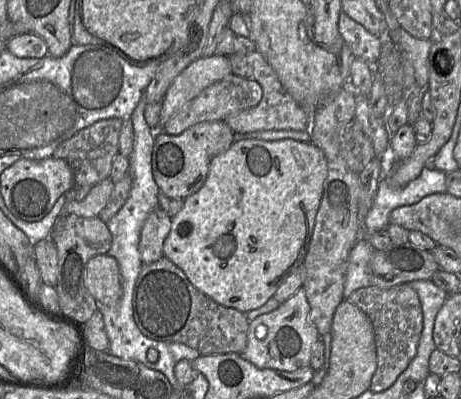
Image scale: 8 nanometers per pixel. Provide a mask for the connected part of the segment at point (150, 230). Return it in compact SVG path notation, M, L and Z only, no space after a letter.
M161 207L147 216L142 228L139 254L144 264L151 264L164 257L163 245L171 230L172 217Z

